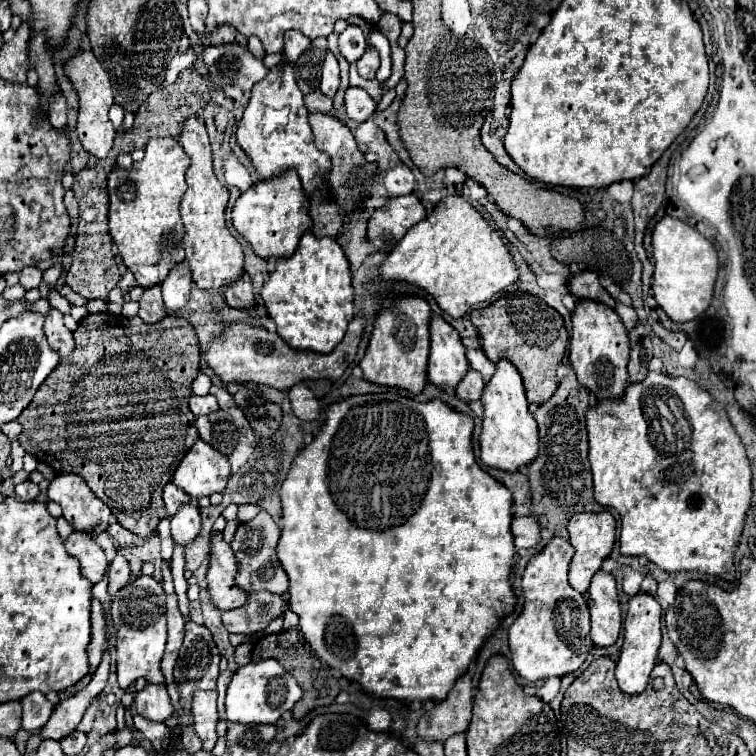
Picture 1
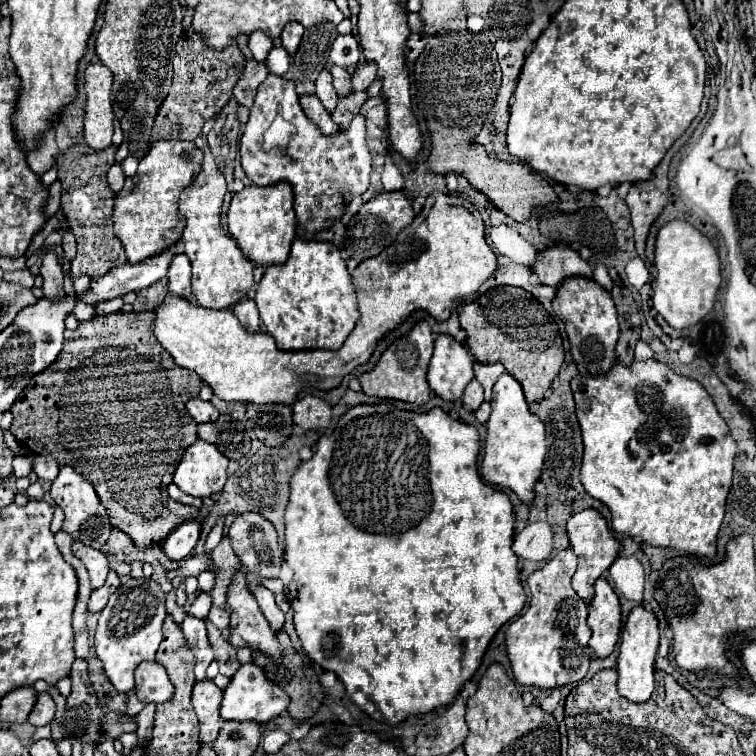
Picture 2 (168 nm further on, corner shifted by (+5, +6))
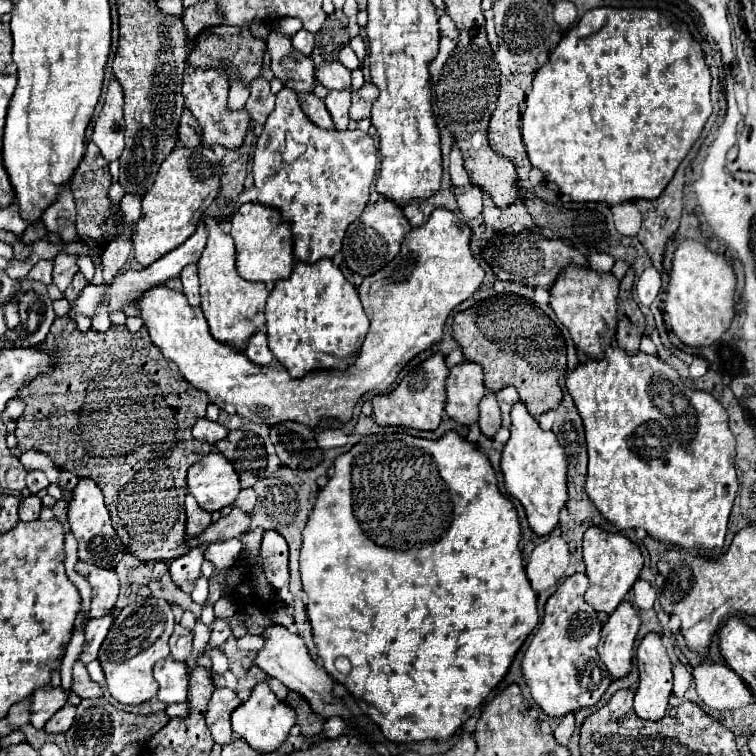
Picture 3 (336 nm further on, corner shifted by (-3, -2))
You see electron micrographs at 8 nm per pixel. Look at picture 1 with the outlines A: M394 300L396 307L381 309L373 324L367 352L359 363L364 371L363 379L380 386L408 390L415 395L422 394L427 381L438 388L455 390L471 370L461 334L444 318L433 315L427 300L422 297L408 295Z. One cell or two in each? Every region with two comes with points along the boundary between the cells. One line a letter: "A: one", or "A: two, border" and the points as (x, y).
A: two, border (433, 315), (429, 323), (430, 344), (426, 366), (427, 380)

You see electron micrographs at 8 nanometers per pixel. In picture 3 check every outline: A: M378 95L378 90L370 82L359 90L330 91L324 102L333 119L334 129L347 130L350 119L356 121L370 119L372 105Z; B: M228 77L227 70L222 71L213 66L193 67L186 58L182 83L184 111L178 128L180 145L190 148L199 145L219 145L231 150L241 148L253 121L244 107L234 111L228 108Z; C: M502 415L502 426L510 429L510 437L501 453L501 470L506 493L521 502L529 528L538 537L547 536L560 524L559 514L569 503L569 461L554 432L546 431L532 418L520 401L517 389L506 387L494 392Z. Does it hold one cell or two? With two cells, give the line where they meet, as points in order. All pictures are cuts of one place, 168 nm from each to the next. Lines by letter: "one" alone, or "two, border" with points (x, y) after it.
A: two, border (352, 91), (349, 106), (350, 118)
B: two, border (184, 109), (190, 113), (199, 126), (200, 144)
C: two, border (519, 401), (510, 410), (510, 429)

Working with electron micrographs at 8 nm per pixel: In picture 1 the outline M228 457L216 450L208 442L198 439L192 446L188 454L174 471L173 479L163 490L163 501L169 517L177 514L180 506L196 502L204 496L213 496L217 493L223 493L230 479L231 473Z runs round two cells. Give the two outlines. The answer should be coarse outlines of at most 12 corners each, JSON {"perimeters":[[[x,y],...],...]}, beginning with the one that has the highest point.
{"perimeters":[[[198,439],[171,482],[196,502],[223,493],[230,462]],[[171,481],[163,490],[169,517],[180,506],[194,502],[184,490]]]}

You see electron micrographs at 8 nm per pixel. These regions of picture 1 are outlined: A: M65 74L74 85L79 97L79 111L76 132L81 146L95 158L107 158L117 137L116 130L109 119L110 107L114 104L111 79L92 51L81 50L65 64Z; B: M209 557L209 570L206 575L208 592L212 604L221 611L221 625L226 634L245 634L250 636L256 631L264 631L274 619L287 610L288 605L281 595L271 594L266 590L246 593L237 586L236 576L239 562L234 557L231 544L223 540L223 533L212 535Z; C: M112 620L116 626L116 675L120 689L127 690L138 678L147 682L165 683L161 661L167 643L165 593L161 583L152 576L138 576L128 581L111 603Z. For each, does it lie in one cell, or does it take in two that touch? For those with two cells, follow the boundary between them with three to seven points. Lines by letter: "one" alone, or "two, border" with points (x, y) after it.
A: one
B: two, border (248, 593), (240, 607), (221, 611)
C: one

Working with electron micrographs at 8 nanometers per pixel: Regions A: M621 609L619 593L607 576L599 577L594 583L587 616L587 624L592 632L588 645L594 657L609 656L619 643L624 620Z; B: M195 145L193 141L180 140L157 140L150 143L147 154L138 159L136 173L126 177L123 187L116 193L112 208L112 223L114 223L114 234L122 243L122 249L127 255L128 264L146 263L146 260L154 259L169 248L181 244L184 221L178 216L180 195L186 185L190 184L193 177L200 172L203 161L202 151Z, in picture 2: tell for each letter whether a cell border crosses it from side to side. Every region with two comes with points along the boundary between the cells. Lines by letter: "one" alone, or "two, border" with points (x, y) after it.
A: one
B: one

